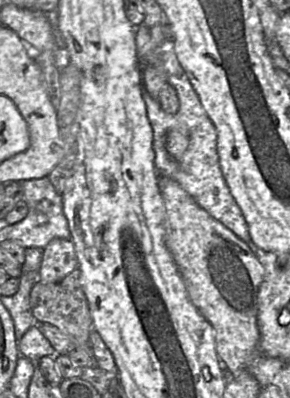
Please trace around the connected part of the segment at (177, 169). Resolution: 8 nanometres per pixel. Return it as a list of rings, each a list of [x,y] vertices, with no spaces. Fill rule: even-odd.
[[[173,49],[170,55],[174,57],[164,55],[166,59],[163,62],[164,75],[167,82],[176,90],[179,99],[177,113],[166,113],[157,100],[152,98],[144,89],[142,91],[146,103],[147,116],[153,130],[154,164],[158,175],[159,177],[169,177],[178,182],[201,208],[244,241],[256,256],[263,257],[266,252],[252,241],[244,215],[232,196],[222,174],[217,151],[216,128],[204,110],[196,91],[179,63],[175,49]],[[173,129],[179,130],[189,138],[188,148],[179,162],[173,160],[166,150],[167,134]]]

